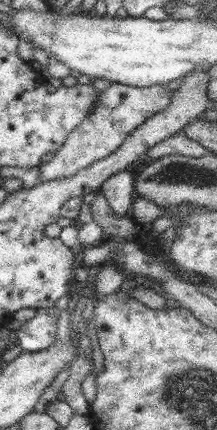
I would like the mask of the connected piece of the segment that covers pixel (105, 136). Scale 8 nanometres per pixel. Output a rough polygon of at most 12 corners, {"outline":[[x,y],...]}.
{"outline":[[111,82],[41,163],[38,181],[108,157],[173,90]]}

